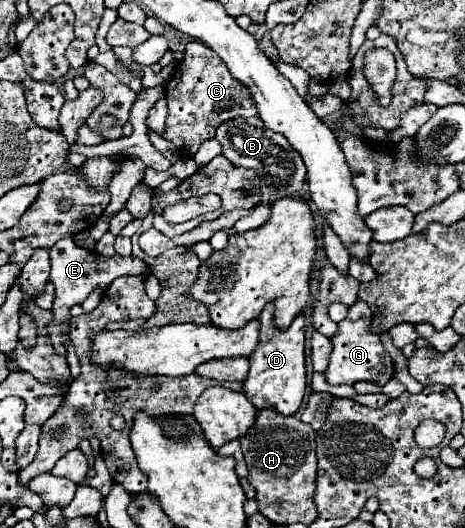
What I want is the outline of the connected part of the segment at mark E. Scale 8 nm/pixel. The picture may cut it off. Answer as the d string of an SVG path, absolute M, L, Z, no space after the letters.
M66 237L60 239L52 249L50 249L50 261L52 261L52 273L50 273L50 281L56 287L56 299L54 299L54 323L48 325L50 331L50 339L52 345L56 349L56 353L60 353L62 357L66 357L66 349L62 345L62 337L68 333L68 319L70 319L70 307L76 303L82 303L94 289L108 289L108 285L112 285L112 281L116 277L124 275L144 275L148 271L148 265L138 259L138 257L122 257L114 255L112 257L104 257L98 255L96 251L88 251L88 249L78 249L78 245Z

